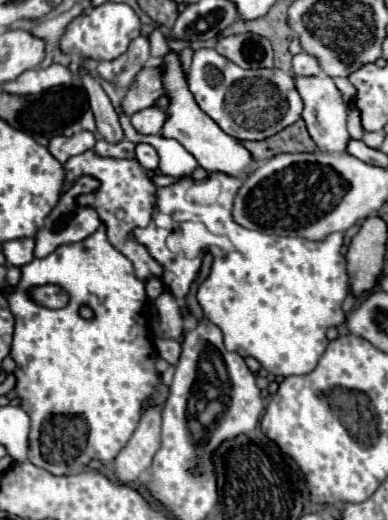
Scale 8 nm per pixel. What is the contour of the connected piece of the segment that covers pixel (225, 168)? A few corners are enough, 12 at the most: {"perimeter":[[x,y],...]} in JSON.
{"perimeter":[[180,59],[162,61],[162,135],[208,173],[252,173],[254,157],[194,101]]}

